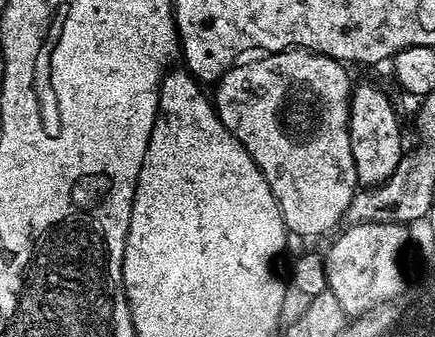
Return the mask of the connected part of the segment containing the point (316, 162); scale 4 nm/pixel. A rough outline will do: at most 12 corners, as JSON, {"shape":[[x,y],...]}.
{"shape":[[296,48],[230,66],[215,109],[286,231],[359,189],[351,81]]}

